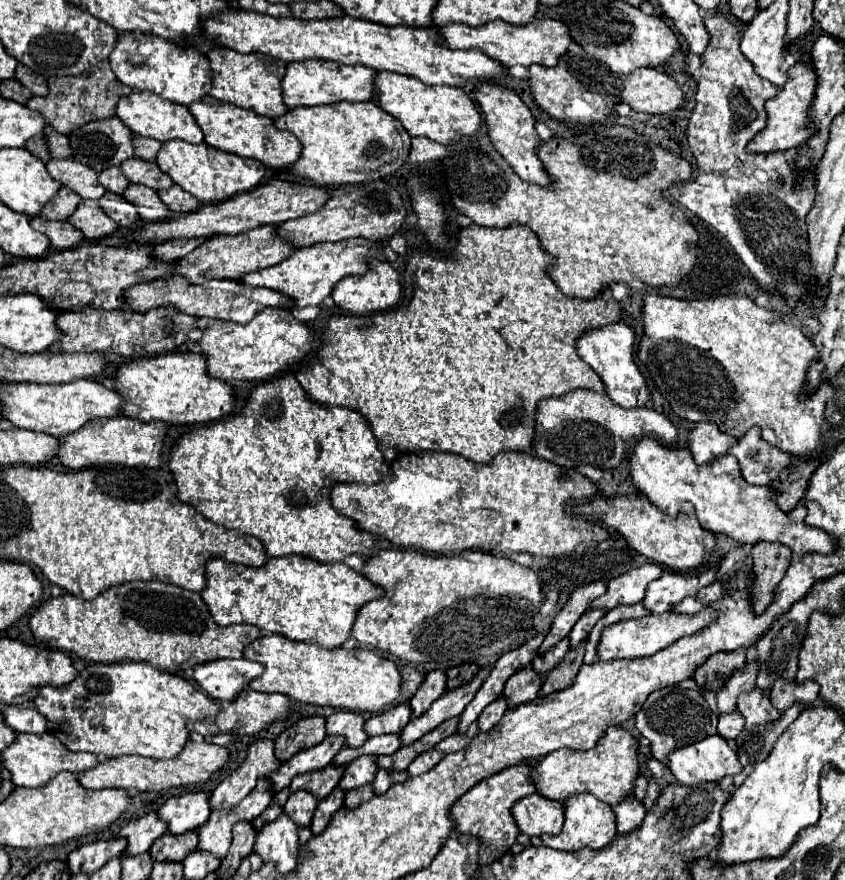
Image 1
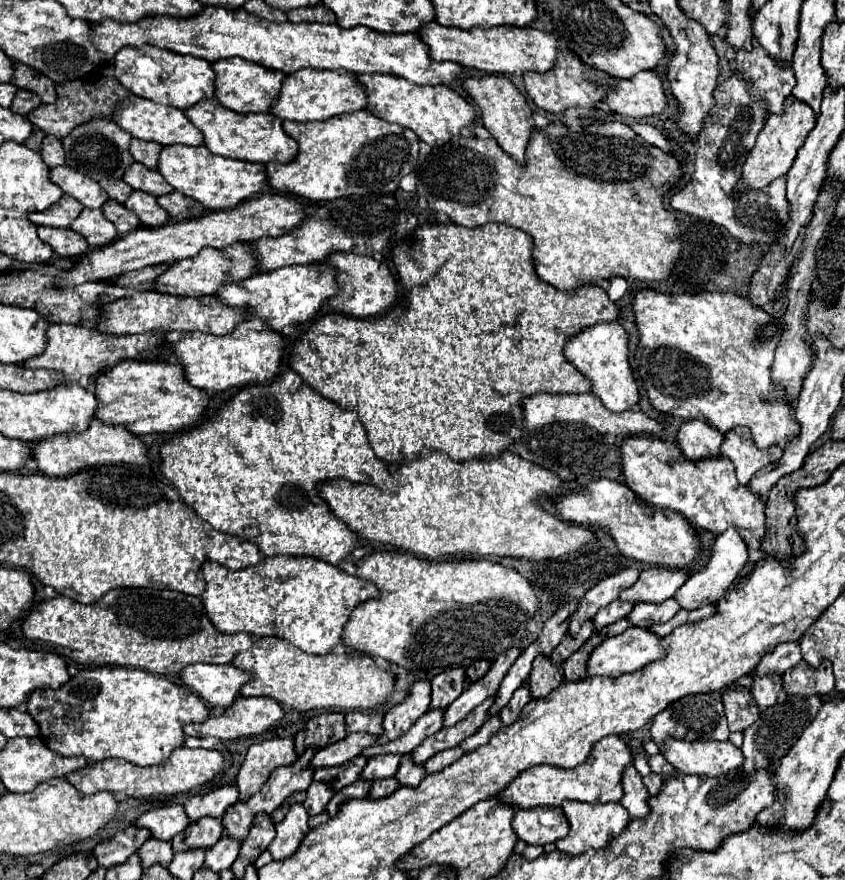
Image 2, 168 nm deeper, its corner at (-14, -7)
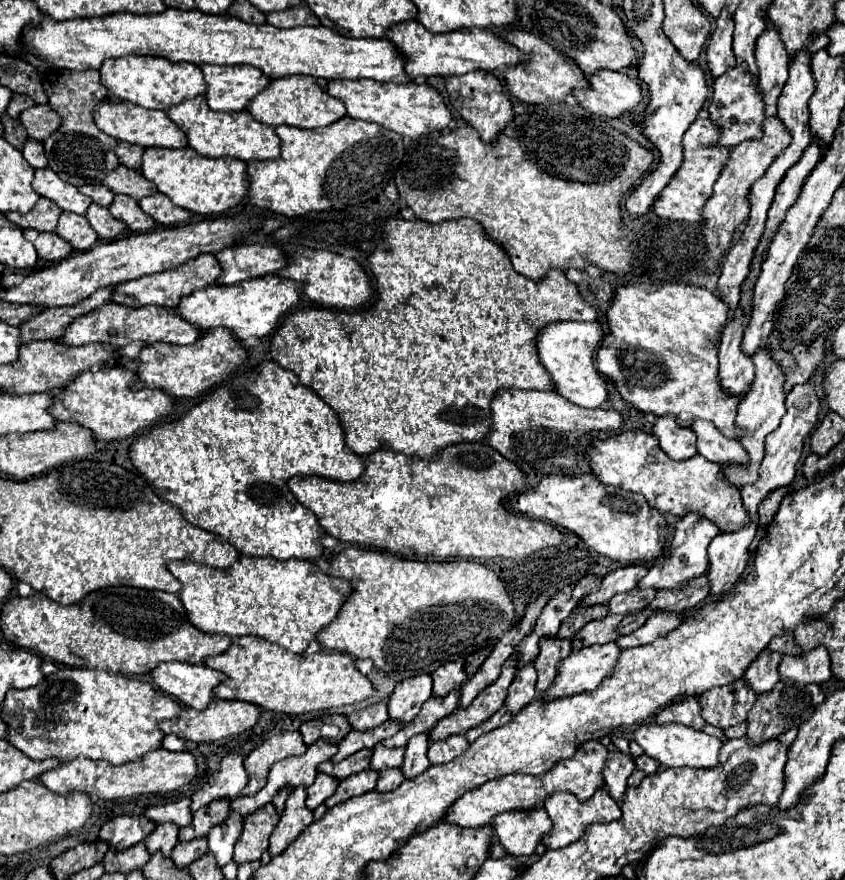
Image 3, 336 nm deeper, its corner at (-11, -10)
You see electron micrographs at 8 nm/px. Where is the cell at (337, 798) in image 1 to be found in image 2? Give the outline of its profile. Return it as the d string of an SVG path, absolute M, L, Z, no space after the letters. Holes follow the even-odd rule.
M357 779L353 785L347 785L345 789L341 789L339 793L333 795L333 799L327 803L327 813L329 817L335 817L335 813L339 811L339 807L351 799L365 799L367 793L369 793L369 787L371 783L369 781L363 781L363 779Z

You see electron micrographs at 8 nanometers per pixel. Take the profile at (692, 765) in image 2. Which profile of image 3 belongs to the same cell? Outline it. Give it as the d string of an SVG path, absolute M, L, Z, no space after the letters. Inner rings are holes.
M642 724L634 730L634 742L646 756L664 766L690 766L690 768L714 768L718 764L718 752L722 742L700 730L692 730L684 724Z

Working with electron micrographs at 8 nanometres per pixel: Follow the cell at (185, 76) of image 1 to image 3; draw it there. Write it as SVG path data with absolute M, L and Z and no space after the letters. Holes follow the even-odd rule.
M122 56L122 58L106 60L98 72L100 72L100 82L108 88L110 94L128 100L132 104L138 104L142 108L156 108L166 112L170 106L176 106L186 98L206 92L202 70L196 64L188 64L188 62L172 64L164 58Z

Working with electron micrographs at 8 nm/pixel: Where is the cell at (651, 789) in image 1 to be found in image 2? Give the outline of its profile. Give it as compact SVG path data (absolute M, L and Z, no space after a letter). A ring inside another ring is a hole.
M653 773L653 775L649 775L649 777L643 777L643 783L645 783L645 787L649 789L649 795L659 795L659 791L661 791L661 787L663 787L663 775L657 775L657 773Z

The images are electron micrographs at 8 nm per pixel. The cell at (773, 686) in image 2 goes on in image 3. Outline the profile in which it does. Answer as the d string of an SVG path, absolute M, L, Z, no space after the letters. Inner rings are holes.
M766 648L748 666L748 670L744 674L744 680L754 688L756 694L764 694L764 692L772 690L774 684L780 680L780 674L778 674L780 660L782 660L782 654L780 652L772 652L772 650Z

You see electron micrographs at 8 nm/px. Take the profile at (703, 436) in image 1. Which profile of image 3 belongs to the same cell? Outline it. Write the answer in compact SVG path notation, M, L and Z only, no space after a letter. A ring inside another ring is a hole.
M658 416L652 434L660 440L660 448L672 460L688 460L696 454L696 434L690 428L678 426L672 416Z

